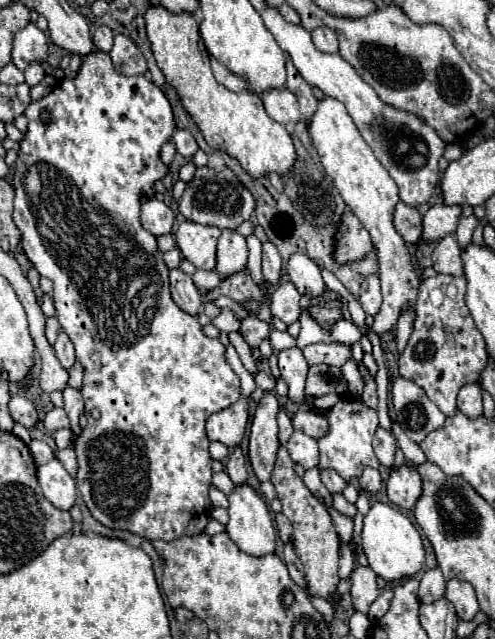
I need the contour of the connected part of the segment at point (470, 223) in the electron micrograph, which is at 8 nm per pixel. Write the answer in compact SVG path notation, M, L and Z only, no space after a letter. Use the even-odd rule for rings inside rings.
M475 215L461 219L461 223L459 223L459 227L457 227L457 233L455 233L461 247L467 247L467 245L471 243L471 235L473 235L473 231L475 231L477 225L479 225L479 219L477 219Z

